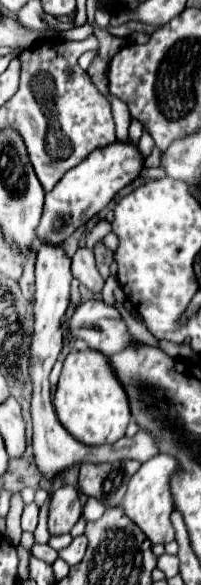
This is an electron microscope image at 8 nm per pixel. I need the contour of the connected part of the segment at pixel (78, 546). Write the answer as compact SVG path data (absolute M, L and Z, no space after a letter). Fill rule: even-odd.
M77 536L77 538L73 538L73 542L67 548L59 550L59 558L63 558L67 564L73 566L73 564L83 560L85 548L87 548L87 538L85 536Z

